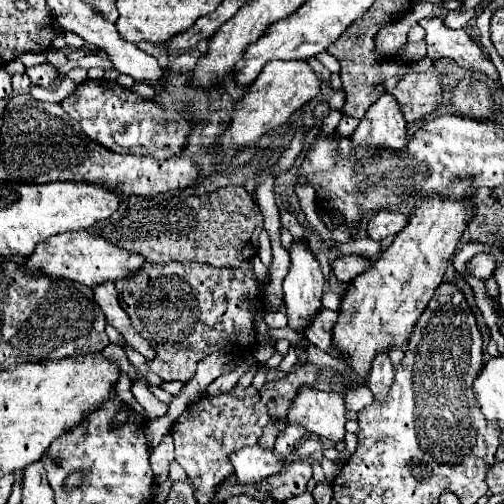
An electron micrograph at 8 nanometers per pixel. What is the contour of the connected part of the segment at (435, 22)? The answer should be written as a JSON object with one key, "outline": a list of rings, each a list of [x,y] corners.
{"outline":[[[423,18],[419,26],[427,32],[425,44],[429,58],[453,58],[461,68],[481,70],[493,82],[499,82],[495,66],[465,30],[451,30],[441,18]]]}

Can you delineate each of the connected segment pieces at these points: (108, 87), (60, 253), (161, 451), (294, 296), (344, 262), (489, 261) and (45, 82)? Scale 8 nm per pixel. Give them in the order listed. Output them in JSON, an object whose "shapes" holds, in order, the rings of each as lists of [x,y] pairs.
{"shapes":[[[[87,80],[61,102],[61,108],[81,124],[83,132],[93,138],[93,142],[121,154],[139,154],[159,160],[173,158],[181,154],[189,134],[187,120],[181,114],[161,110],[155,102],[139,98],[117,82]]],[[[85,230],[73,232],[73,234],[57,234],[53,238],[47,238],[41,242],[35,252],[25,262],[27,274],[45,274],[49,278],[67,278],[85,286],[97,286],[107,280],[119,280],[129,276],[133,270],[141,268],[145,260],[139,254],[121,250],[107,242],[101,236],[93,236]]],[[[165,434],[161,444],[155,450],[151,450],[151,458],[149,460],[151,460],[151,468],[155,472],[155,480],[157,482],[165,482],[169,466],[175,460],[175,448],[173,448],[171,434]]],[[[295,238],[291,242],[289,254],[291,254],[291,268],[289,268],[289,274],[283,280],[283,292],[285,292],[289,326],[297,330],[297,328],[305,328],[307,322],[311,320],[311,316],[317,314],[317,310],[321,308],[321,294],[323,294],[323,286],[325,286],[325,276],[323,276],[321,264],[315,258],[315,254],[311,252],[307,240]]],[[[359,254],[339,256],[335,260],[335,276],[343,282],[353,282],[359,274],[369,270],[371,266],[373,266],[373,260],[369,260],[365,256],[359,256]]],[[[479,254],[475,258],[471,258],[465,266],[467,274],[479,278],[479,280],[485,280],[489,276],[493,276],[493,270],[495,270],[495,258],[491,254]]],[[[49,62],[27,68],[27,76],[29,76],[32,85],[43,88],[53,88],[53,84],[59,80],[57,68],[53,64],[49,64]]]]}

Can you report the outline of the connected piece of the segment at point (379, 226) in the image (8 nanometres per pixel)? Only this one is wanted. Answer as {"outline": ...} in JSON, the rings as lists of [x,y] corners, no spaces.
{"outline":[[[379,210],[367,222],[367,236],[373,240],[383,240],[389,234],[397,234],[407,224],[407,216],[393,210]]]}

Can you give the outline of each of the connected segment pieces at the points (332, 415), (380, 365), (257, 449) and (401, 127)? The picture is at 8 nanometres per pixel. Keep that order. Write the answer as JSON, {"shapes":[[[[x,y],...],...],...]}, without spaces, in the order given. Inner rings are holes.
{"shapes":[[[[303,386],[289,408],[287,422],[337,442],[345,436],[345,412],[343,394]]],[[[379,354],[373,362],[371,374],[367,378],[367,386],[379,402],[385,402],[391,386],[393,386],[393,366],[387,354]]],[[[259,444],[243,448],[231,456],[237,482],[243,486],[247,482],[261,482],[271,474],[279,474],[287,458],[277,458],[271,450],[263,450]]],[[[389,92],[381,94],[377,102],[369,106],[361,124],[353,132],[355,144],[385,146],[401,150],[407,142],[407,122],[403,118],[397,98]]]]}

